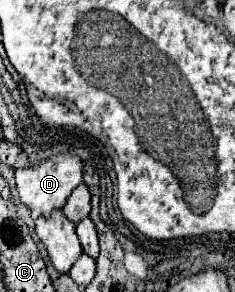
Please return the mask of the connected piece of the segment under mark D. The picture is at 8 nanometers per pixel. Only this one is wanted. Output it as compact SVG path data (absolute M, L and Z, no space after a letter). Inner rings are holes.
M62 152L56 154L40 164L18 168L16 170L16 186L18 186L18 196L20 200L32 210L34 218L36 216L50 216L54 208L62 208L70 192L82 182L82 160L74 152Z

